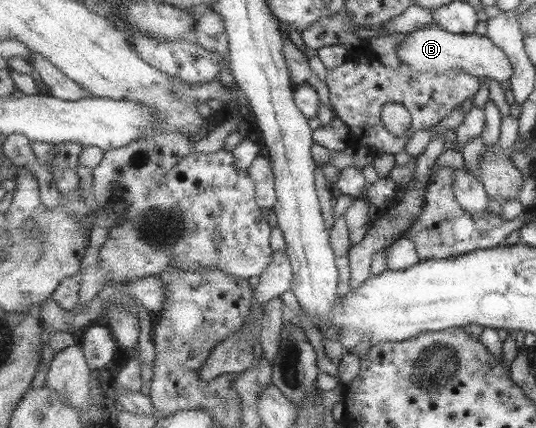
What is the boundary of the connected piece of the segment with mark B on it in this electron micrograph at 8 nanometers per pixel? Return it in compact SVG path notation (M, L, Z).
M433 22L428 27L407 33L397 50L401 62L421 73L436 71L447 74L450 70L464 70L481 80L493 79L499 83L512 82L515 67L512 60L491 37L482 34L455 34Z

